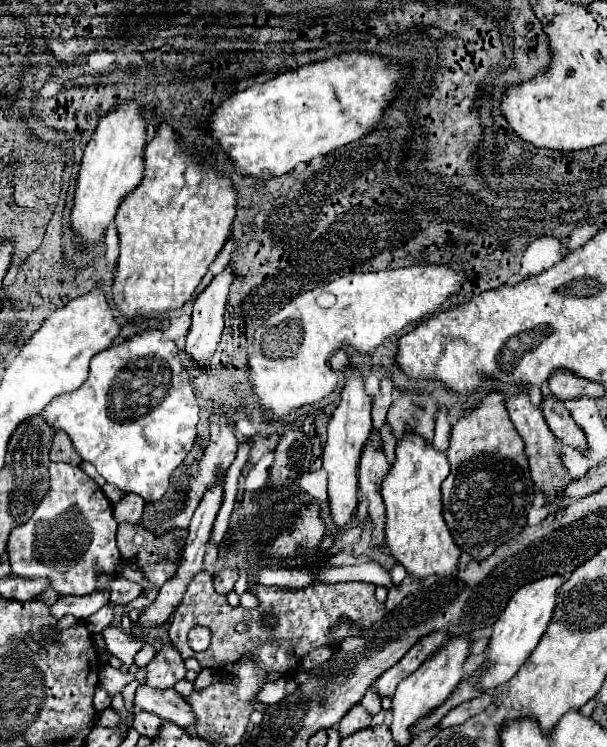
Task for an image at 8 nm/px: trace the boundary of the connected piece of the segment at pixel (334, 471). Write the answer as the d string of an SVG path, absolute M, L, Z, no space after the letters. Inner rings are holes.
M338 351L332 355L330 365L334 371L340 371L346 377L346 385L342 389L342 401L336 407L330 423L328 423L328 437L322 453L322 467L328 473L328 497L330 497L330 513L336 529L344 529L358 507L358 463L362 457L362 449L368 443L372 433L372 419L370 419L370 399L364 393L364 379L358 369L348 367L350 355Z

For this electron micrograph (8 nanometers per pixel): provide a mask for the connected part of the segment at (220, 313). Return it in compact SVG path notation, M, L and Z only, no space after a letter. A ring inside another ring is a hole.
M226 267L220 275L214 277L214 281L198 295L198 299L194 301L194 311L192 311L192 325L186 337L186 355L192 359L192 363L198 369L206 369L210 357L214 355L220 335L222 335L222 327L224 327L224 305L226 305L226 297L228 297L228 289L232 283L232 269Z

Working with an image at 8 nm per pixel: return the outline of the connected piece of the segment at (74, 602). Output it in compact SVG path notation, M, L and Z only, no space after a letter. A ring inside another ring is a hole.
M94 591L86 597L58 597L58 601L50 607L50 613L56 619L62 619L64 615L74 615L78 621L86 621L92 613L96 613L100 607L108 603L106 591Z

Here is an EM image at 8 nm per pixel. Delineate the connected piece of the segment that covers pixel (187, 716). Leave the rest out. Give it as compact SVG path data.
M140 685L136 691L134 703L136 703L136 709L156 713L164 721L174 721L178 727L184 727L184 729L194 727L192 707L174 689L158 691L158 689L150 689L146 685Z

